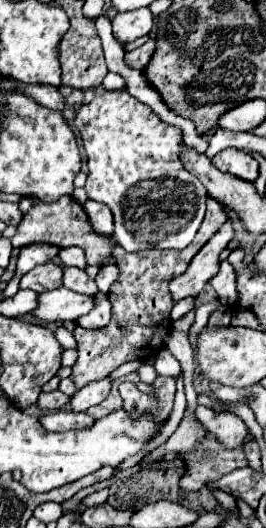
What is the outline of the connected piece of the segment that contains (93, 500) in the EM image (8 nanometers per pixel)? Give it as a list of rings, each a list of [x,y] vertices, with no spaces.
[[[108,488],[88,494],[88,496],[86,496],[86,498],[84,498],[80,504],[82,504],[82,508],[88,508],[88,506],[98,506],[98,504],[106,502],[106,498],[108,498]]]

